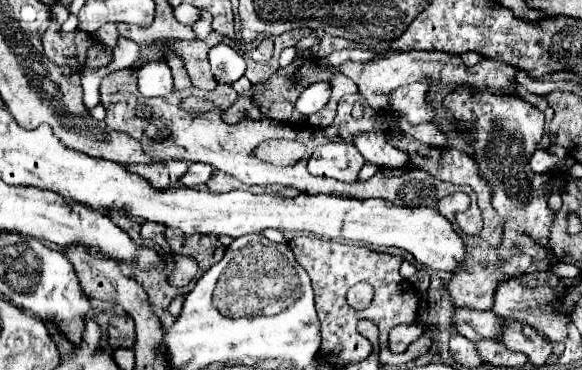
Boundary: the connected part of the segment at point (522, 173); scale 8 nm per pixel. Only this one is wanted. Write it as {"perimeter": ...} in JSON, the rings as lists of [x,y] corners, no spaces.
{"perimeter":[[[469,88],[453,90],[445,96],[443,104],[457,114],[459,120],[467,120],[469,126],[475,124],[471,126],[471,138],[477,164],[493,184],[493,208],[505,220],[499,262],[505,262],[515,246],[537,262],[553,256],[549,248],[549,226],[553,220],[547,206],[549,178],[545,174],[531,174],[529,170],[529,156],[535,152],[537,142],[543,136],[543,112],[515,94],[489,94],[487,90],[473,92]]]}

